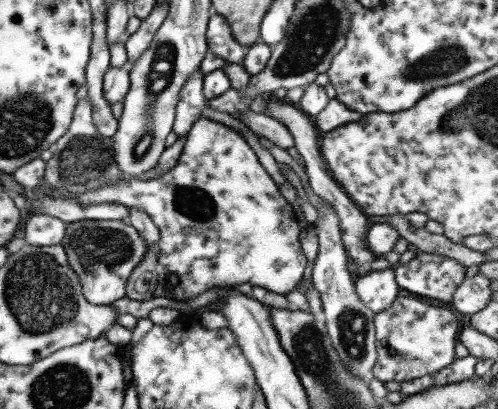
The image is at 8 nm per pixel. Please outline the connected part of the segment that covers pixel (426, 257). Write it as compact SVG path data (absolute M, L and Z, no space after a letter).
M416 252L415 259L408 264L397 264L394 269L398 287L427 299L437 300L440 303L450 303L455 291L462 285L466 278L467 267L457 263L452 258L440 256L440 254Z

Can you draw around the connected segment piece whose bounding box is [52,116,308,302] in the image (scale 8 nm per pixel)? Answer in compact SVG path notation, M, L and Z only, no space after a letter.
M201 116L189 130L178 162L157 179L140 180L126 177L115 185L106 185L93 191L69 195L52 189L56 199L70 199L79 205L120 203L143 210L159 228L158 263L163 275L170 273L179 277L178 285L172 287L164 280L165 289L176 295L178 302L198 297L209 289L232 288L250 283L268 291L286 296L298 288L304 278L308 260L301 248L300 221L288 200L280 193L276 182L266 173L249 142L232 127Z

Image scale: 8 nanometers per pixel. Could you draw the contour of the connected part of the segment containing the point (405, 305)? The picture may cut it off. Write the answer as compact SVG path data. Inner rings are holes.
M398 296L390 307L376 313L375 341L378 353L372 377L382 383L405 382L446 368L455 359L459 318L445 306L432 306L406 296Z

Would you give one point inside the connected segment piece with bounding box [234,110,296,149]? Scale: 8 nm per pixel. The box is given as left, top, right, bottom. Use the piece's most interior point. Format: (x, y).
(260, 123)

